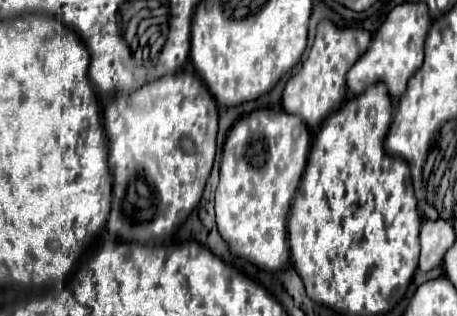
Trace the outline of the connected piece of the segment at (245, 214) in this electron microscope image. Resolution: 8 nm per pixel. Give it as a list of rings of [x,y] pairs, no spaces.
[[[260,108],[252,114],[240,118],[228,132],[224,142],[222,162],[220,162],[220,184],[216,188],[216,224],[220,236],[228,242],[230,252],[234,256],[246,258],[258,268],[266,268],[270,272],[286,266],[290,258],[288,236],[286,236],[286,220],[290,210],[290,200],[300,184],[302,172],[306,168],[311,146],[311,132],[302,122],[300,116],[290,116],[282,110]]]

